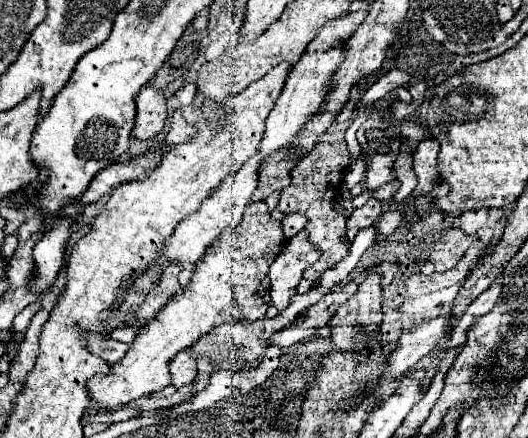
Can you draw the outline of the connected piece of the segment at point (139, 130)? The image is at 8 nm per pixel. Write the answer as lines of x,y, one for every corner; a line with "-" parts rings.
144,86
136,98
136,116
132,136
148,140
160,134
166,126
166,100
162,90

